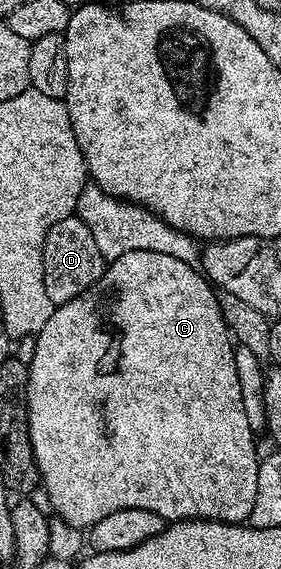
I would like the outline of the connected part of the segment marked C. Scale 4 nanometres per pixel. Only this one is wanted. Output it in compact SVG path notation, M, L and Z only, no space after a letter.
M158 251L125 252L124 256L111 261L106 270L80 296L63 306L54 307L48 324L40 328L33 339L34 355L28 358L28 396L26 415L32 452L36 456L38 471L42 477L40 486L46 489L49 509L68 524L79 528L94 526L104 516L120 512L120 508L148 508L156 512L167 524L189 522L191 518L207 518L209 522L242 524L249 519L252 504L256 504L256 476L260 453L254 443L256 432L248 424L244 413L244 396L240 396L240 376L236 376L235 343L230 328L221 315L218 294L201 269L189 266L175 256Z

